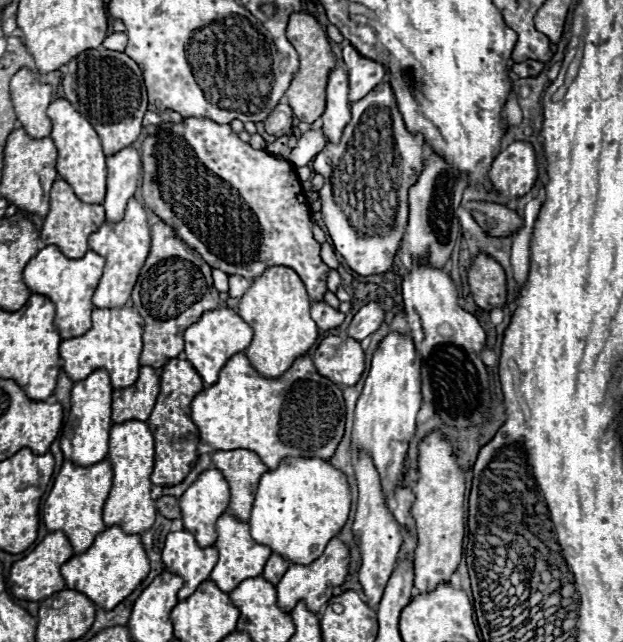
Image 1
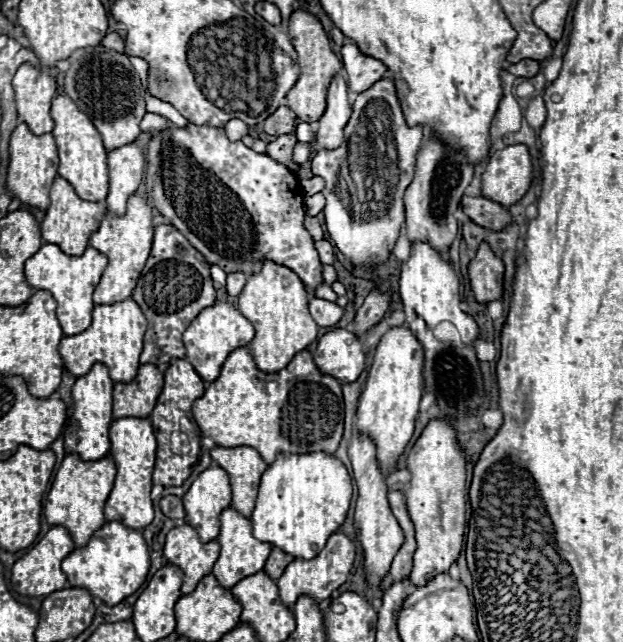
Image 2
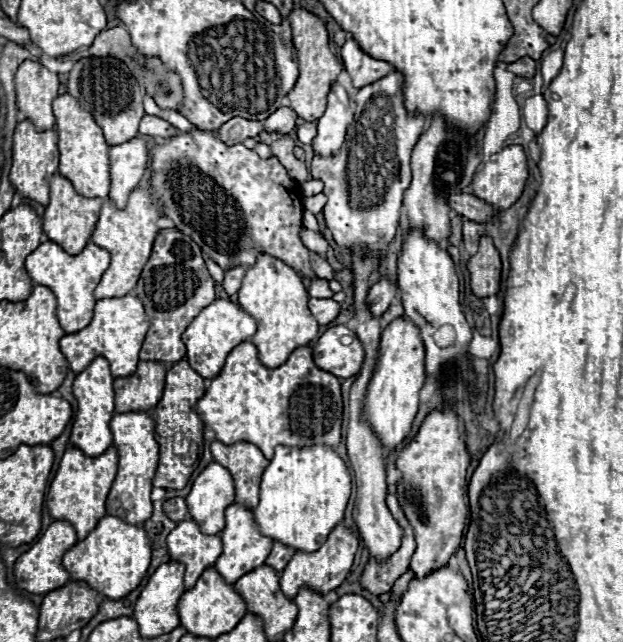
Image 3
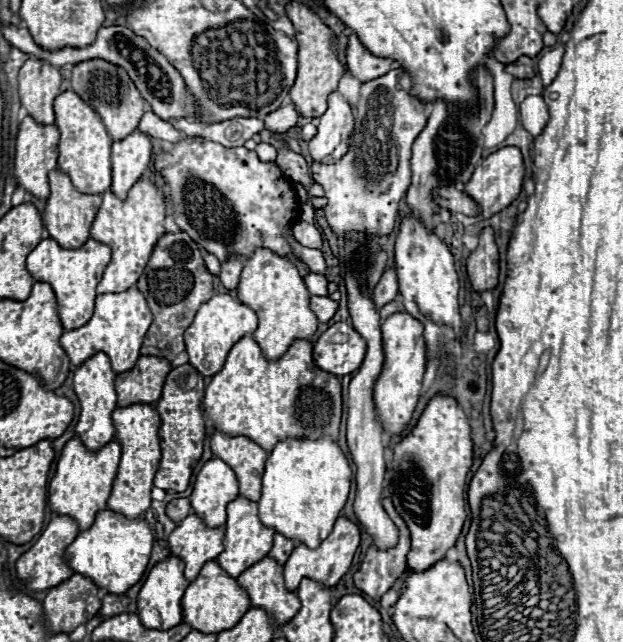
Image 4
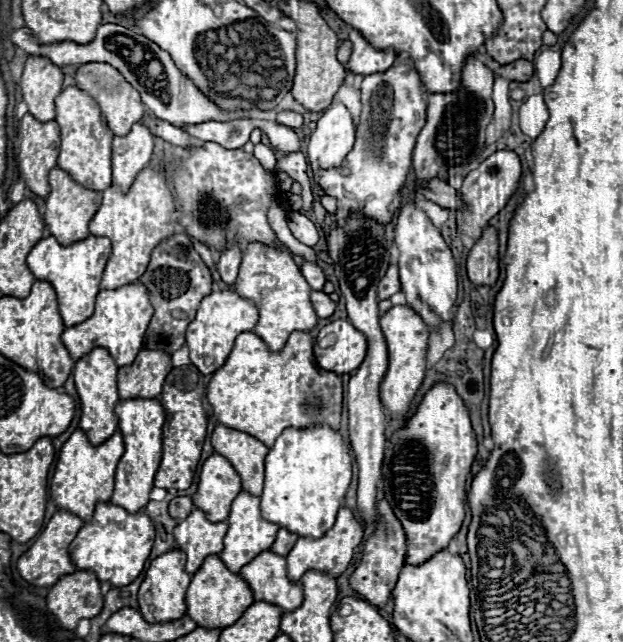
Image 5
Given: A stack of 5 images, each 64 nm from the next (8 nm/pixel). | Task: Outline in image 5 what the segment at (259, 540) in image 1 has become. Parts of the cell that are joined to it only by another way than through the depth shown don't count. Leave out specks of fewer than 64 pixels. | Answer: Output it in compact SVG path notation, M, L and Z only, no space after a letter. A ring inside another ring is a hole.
M312 426L312 428L286 428L266 454L266 480L262 492L262 514L266 520L276 522L282 528L296 532L298 536L320 538L336 522L338 508L344 504L346 490L352 480L352 456L350 446L344 442L338 430L330 426Z

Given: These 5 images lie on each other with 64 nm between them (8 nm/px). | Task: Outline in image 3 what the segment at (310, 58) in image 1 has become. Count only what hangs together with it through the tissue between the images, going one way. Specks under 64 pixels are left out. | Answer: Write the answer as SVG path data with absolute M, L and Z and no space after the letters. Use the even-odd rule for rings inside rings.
M292 8L288 14L288 20L292 26L294 46L298 50L298 64L300 64L300 76L296 80L296 86L288 92L290 106L294 108L294 112L300 118L304 118L306 122L314 122L324 114L326 96L328 96L330 88L336 84L336 78L344 70L344 66L338 60L338 56L332 54L328 30L318 16L314 16L312 12L308 12L304 8Z

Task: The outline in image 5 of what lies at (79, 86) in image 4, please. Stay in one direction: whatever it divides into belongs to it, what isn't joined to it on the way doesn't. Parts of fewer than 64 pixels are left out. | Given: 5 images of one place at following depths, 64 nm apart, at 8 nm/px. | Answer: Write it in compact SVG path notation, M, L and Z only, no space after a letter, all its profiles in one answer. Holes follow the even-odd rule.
M90 62L90 64L78 66L76 86L96 98L96 102L98 102L100 108L102 108L102 114L104 114L106 120L108 120L108 126L112 128L112 132L114 132L116 136L128 134L128 126L132 126L132 122L138 122L138 120L142 118L142 114L144 114L144 104L142 104L142 100L140 100L138 90L132 88L132 86L122 78L122 74L120 74L116 68L112 68L112 66L104 64L104 62Z

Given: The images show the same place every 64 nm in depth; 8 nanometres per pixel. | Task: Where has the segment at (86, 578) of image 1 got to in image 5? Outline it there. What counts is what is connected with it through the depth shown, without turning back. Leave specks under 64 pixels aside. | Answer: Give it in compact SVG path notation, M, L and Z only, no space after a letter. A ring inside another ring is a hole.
M98 502L92 518L80 528L78 536L74 538L70 554L78 570L92 570L100 582L110 582L112 586L126 586L144 570L152 544L154 524L144 510L130 514L118 504Z

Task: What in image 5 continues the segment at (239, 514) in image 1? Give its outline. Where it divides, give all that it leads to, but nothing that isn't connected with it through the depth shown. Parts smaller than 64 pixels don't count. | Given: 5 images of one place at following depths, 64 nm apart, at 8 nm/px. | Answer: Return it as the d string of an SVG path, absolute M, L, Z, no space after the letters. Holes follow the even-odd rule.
M222 424L212 432L212 446L214 452L222 454L242 476L242 488L260 496L264 484L264 454L268 454L268 446L246 432Z

